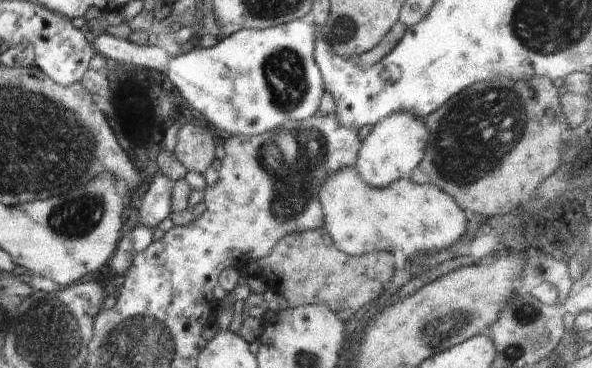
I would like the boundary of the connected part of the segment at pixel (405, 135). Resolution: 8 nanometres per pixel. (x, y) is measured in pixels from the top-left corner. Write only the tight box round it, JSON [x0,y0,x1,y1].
[355,112,429,188]

